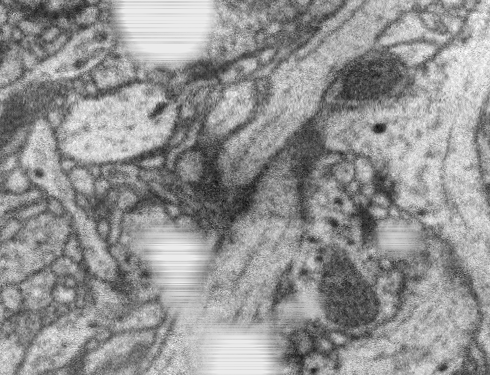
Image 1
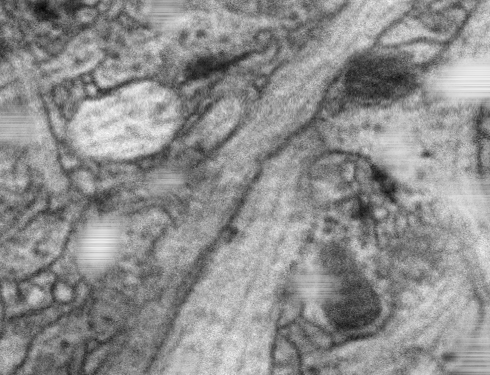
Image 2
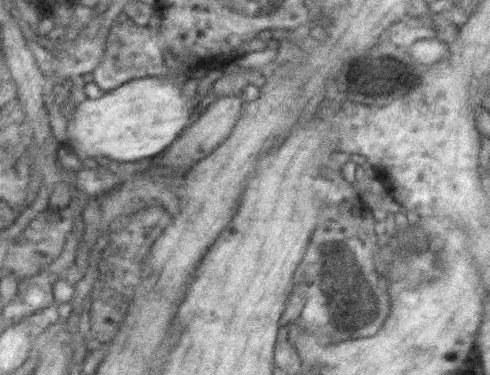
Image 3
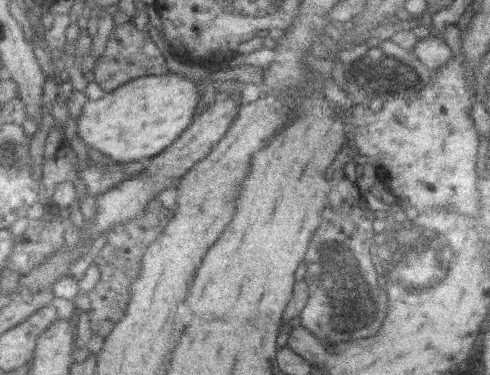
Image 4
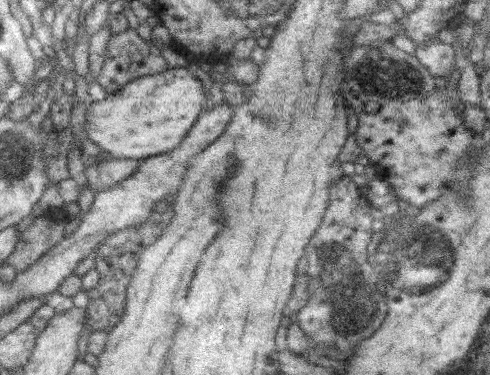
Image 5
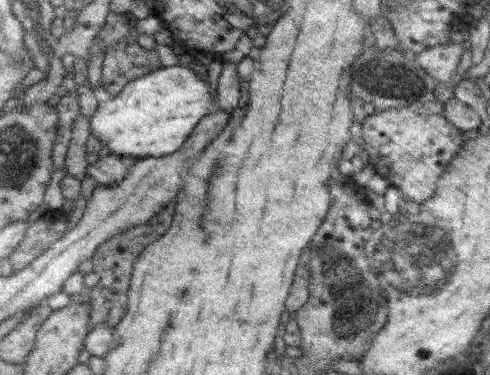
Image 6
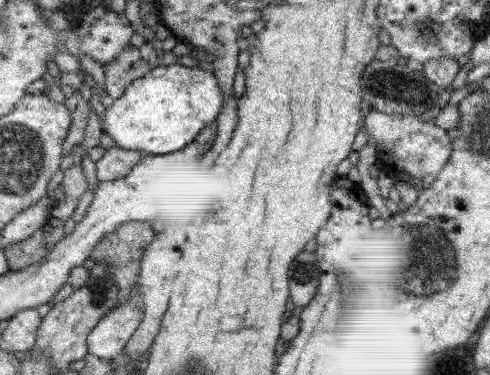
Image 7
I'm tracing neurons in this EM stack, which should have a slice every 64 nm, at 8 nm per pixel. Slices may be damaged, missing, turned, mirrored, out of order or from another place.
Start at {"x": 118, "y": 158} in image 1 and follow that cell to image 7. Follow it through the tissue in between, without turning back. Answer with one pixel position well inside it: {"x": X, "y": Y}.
{"x": 160, "y": 114}

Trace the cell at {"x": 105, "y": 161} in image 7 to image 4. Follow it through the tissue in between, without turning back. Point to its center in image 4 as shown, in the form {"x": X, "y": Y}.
{"x": 96, "y": 181}

